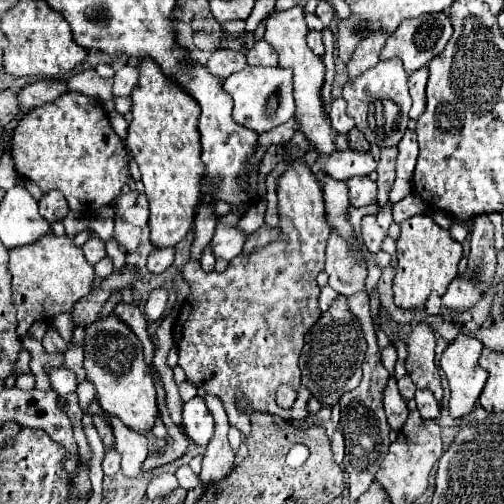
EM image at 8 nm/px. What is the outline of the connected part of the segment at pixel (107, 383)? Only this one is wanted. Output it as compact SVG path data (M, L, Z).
M110 315L104 321L86 327L84 353L86 353L84 357L86 377L96 387L100 407L108 415L118 417L126 427L138 433L152 429L158 417L156 387L150 377L150 367L144 361L140 339L118 317Z

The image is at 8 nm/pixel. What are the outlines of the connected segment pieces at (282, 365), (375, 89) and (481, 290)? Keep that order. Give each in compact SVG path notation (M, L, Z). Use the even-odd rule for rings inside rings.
M292 157L290 169L280 175L278 179L278 213L280 213L280 237L260 249L250 253L240 253L234 257L224 273L210 271L206 273L200 267L200 261L188 261L182 267L182 277L190 285L190 295L180 307L176 317L176 349L180 353L178 365L186 375L186 381L200 389L200 393L216 395L228 415L230 425L234 425L242 435L251 432L248 415L242 415L234 403L234 391L246 391L246 399L254 409L264 409L266 413L278 415L284 421L298 421L308 417L308 399L312 397L310 391L302 389L300 385L300 369L298 357L304 347L304 335L308 329L318 321L322 315L318 307L320 287L316 283L318 273L324 269L324 249L330 235L330 227L326 223L324 199L322 189L316 177L312 175L310 167L304 163L304 157ZM282 383L290 383L298 387L298 397L292 409L282 409L276 405L276 391Z
M400 59L380 61L376 67L364 71L364 73L358 75L356 79L348 79L346 85L344 85L344 89L342 89L342 97L344 97L346 103L348 103L348 107L346 107L348 117L354 119L356 127L366 135L366 139L368 139L372 145L378 145L378 147L398 145L398 141L402 139L402 135L404 135L404 131L406 131L408 111L410 111L410 105L412 105L412 99L410 99L410 93L408 93L408 75L406 75ZM378 99L390 99L390 101L394 101L394 103L398 105L398 109L400 109L400 117L398 117L396 129L394 129L388 137L384 137L384 139L378 139L376 133L370 131L368 121L366 121L366 119L368 119L368 107L370 107L370 103L374 103L374 101L378 101Z
M478 215L472 221L472 231L470 231L470 255L468 255L468 269L462 277L456 277L448 291L442 295L442 303L446 307L452 309L470 309L478 299L482 299L482 295L486 293L486 289L492 285L492 277L494 277L494 269L496 269L496 249L494 249L494 225L490 223L490 219L486 215Z

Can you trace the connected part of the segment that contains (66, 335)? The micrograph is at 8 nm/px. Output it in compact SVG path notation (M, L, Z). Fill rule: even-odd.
M62 313L62 315L56 315L56 317L52 319L52 323L54 323L54 329L60 333L60 337L70 343L70 341L72 341L72 331L74 331L74 321L72 321L72 317L70 317L68 313Z

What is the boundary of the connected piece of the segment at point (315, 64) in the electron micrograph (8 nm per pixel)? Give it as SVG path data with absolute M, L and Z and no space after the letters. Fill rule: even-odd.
M300 5L288 9L288 11L270 11L264 17L264 41L268 41L278 57L280 57L280 65L282 67L290 67L294 71L294 99L296 99L296 119L300 129L306 133L306 137L310 139L310 143L316 147L318 155L332 155L336 153L334 149L334 133L330 127L330 117L324 111L322 99L320 99L320 91L322 91L322 83L324 83L324 63L314 57L314 53L310 51L310 47L306 45L306 35L308 35L308 25L304 21L304 9Z

